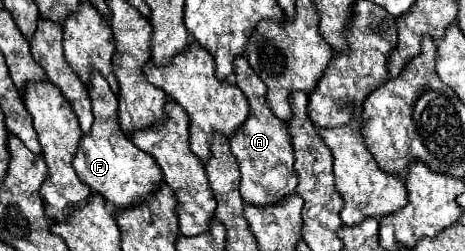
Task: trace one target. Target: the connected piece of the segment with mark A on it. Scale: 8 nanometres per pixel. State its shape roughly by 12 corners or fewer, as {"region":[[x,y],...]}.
{"region":[[245,57],[235,85],[249,117],[231,139],[245,203],[295,193],[293,145]]}

